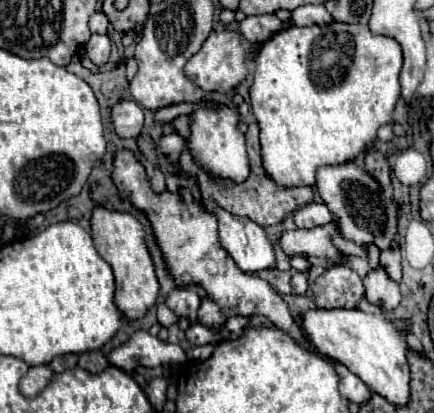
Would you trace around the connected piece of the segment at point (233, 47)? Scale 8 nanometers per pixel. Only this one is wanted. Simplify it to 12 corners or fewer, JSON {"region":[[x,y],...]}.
{"region":[[230,30],[210,32],[184,74],[204,92],[234,90],[246,76]]}

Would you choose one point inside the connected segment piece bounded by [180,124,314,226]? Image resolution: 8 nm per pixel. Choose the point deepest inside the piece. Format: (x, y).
(257, 197)

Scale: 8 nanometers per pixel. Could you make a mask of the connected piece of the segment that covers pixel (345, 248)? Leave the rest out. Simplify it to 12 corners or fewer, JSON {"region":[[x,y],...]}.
{"region":[[340,235],[333,236],[332,241],[340,252],[368,258],[368,249]]}

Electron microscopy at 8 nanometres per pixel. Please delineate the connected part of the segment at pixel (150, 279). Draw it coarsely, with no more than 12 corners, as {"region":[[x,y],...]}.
{"region":[[94,208],[96,252],[112,266],[128,322],[156,304],[158,280],[134,216]]}

